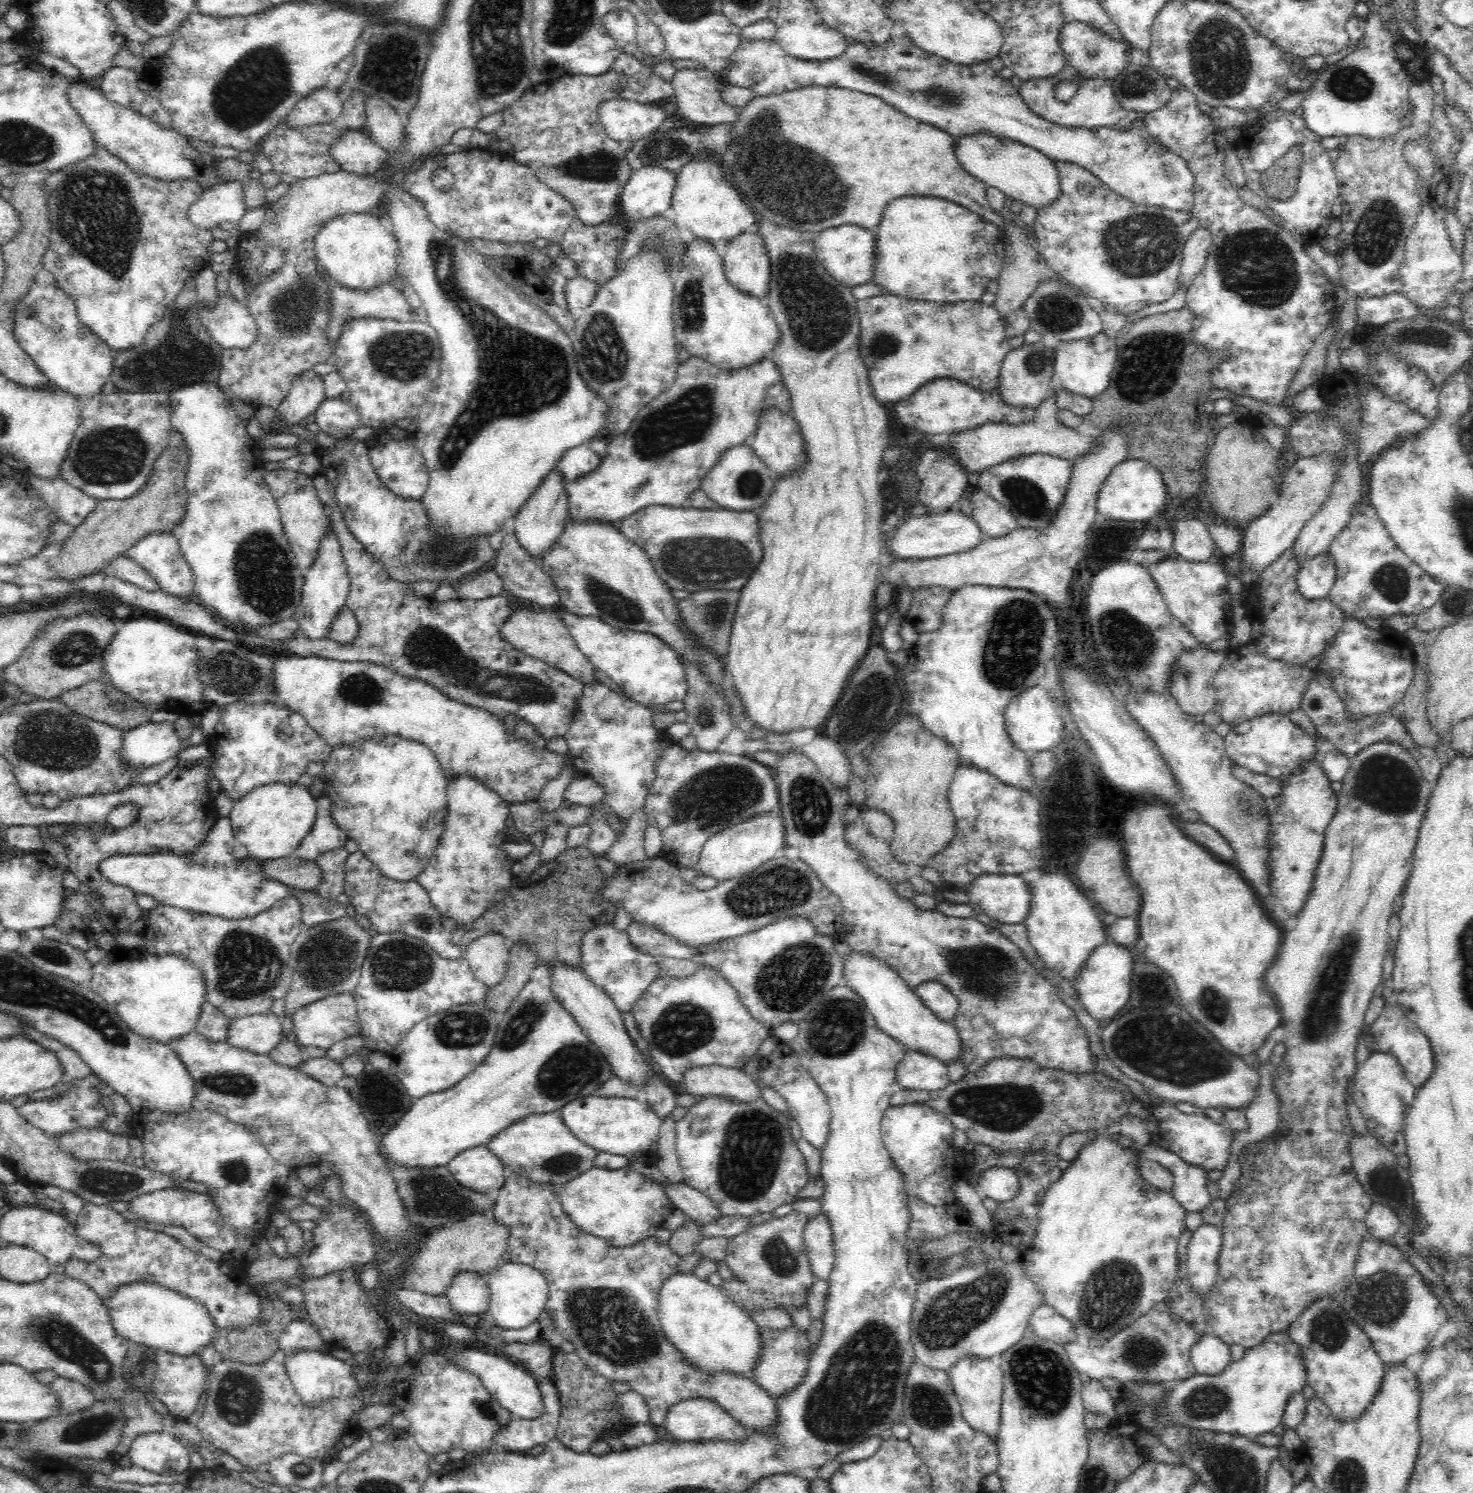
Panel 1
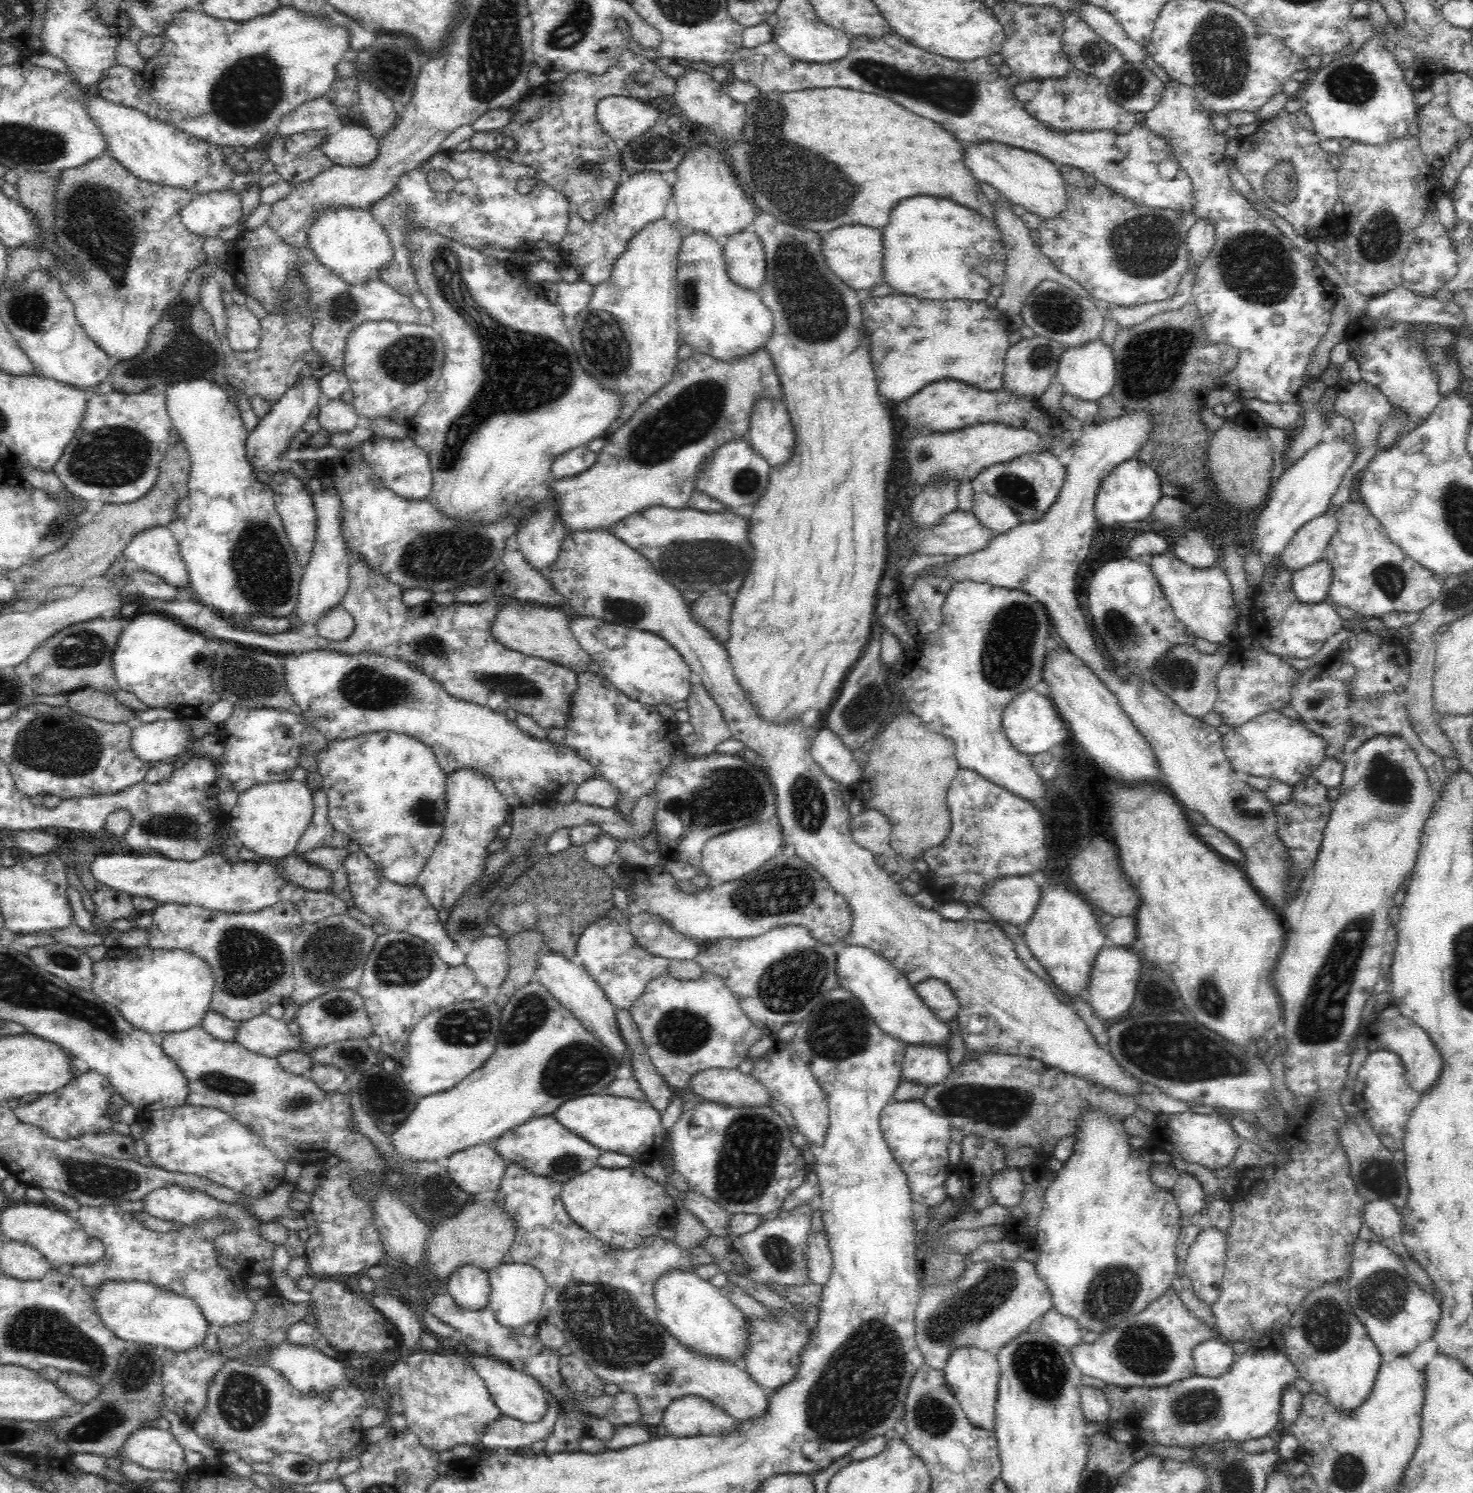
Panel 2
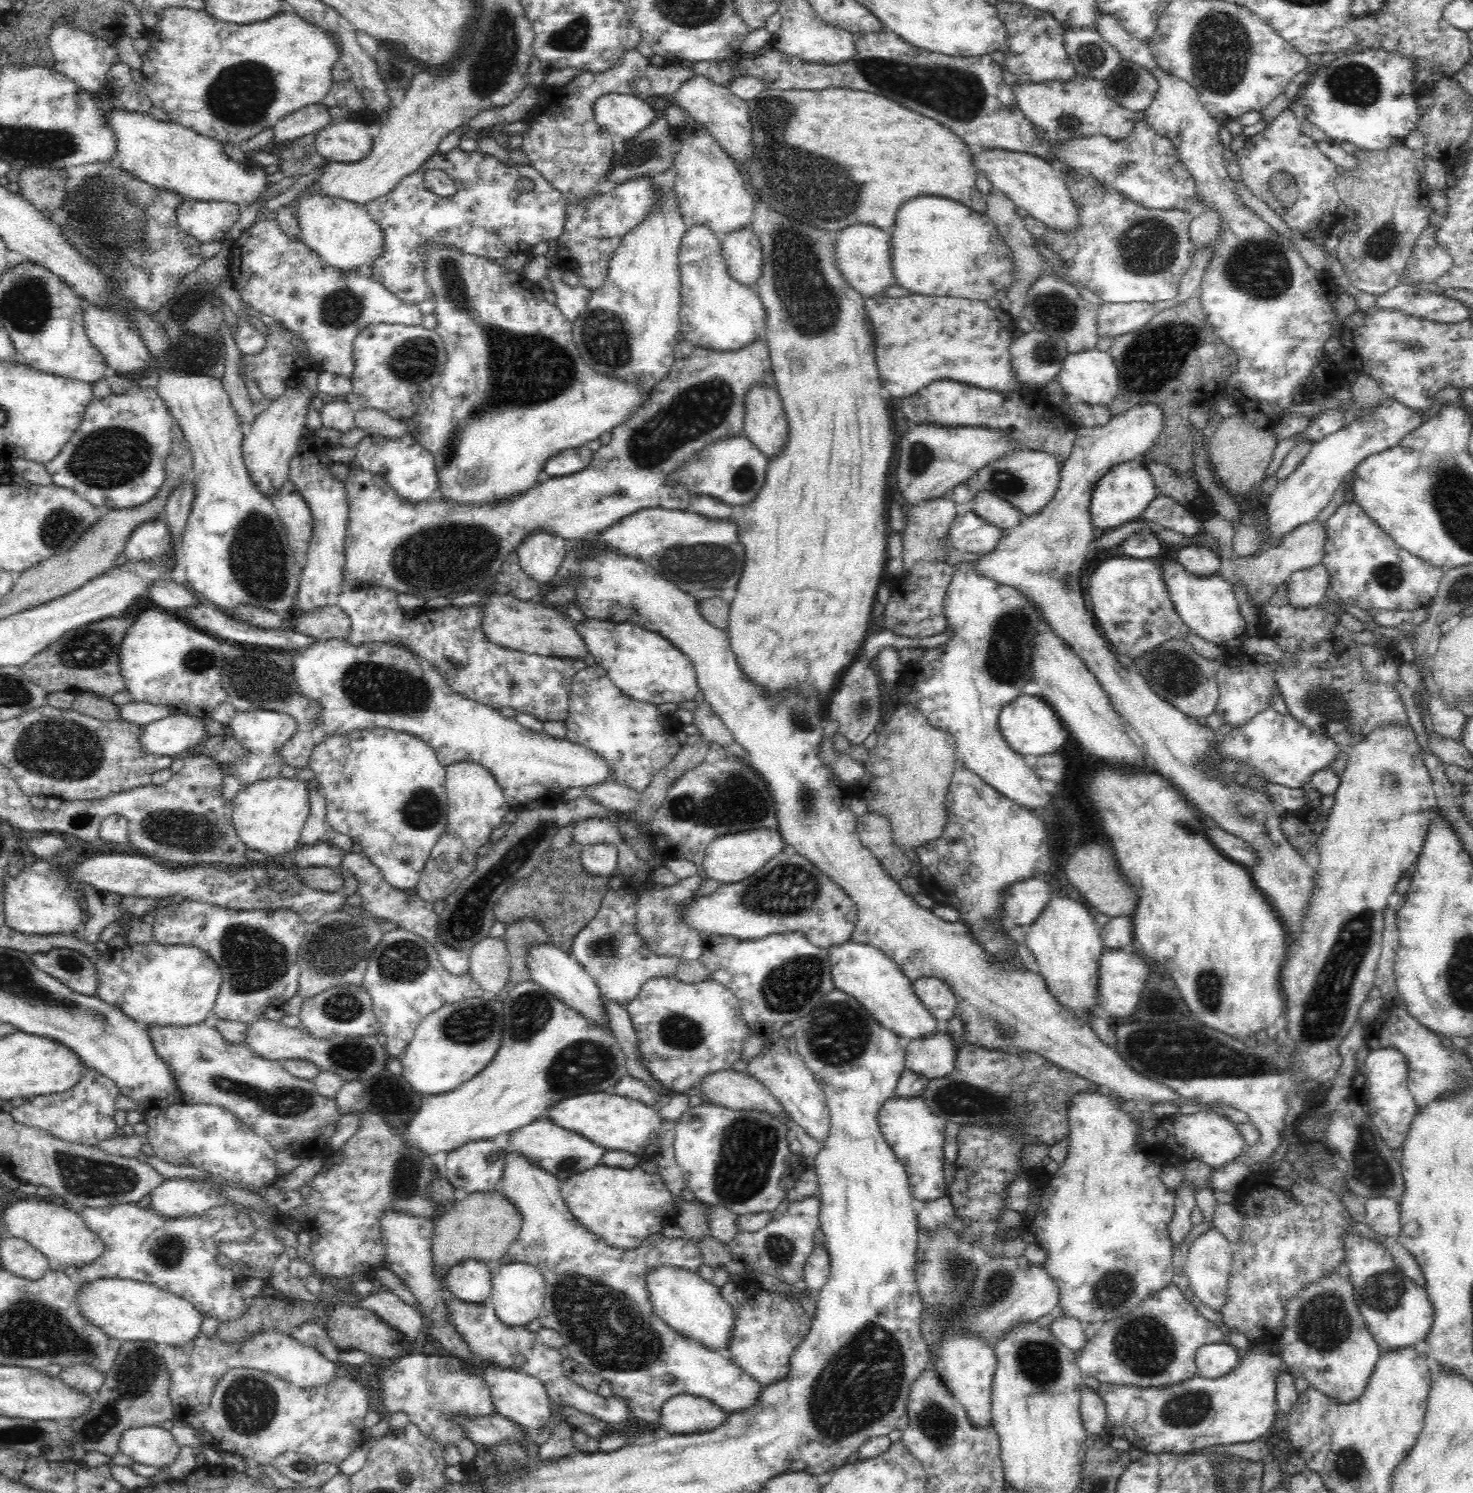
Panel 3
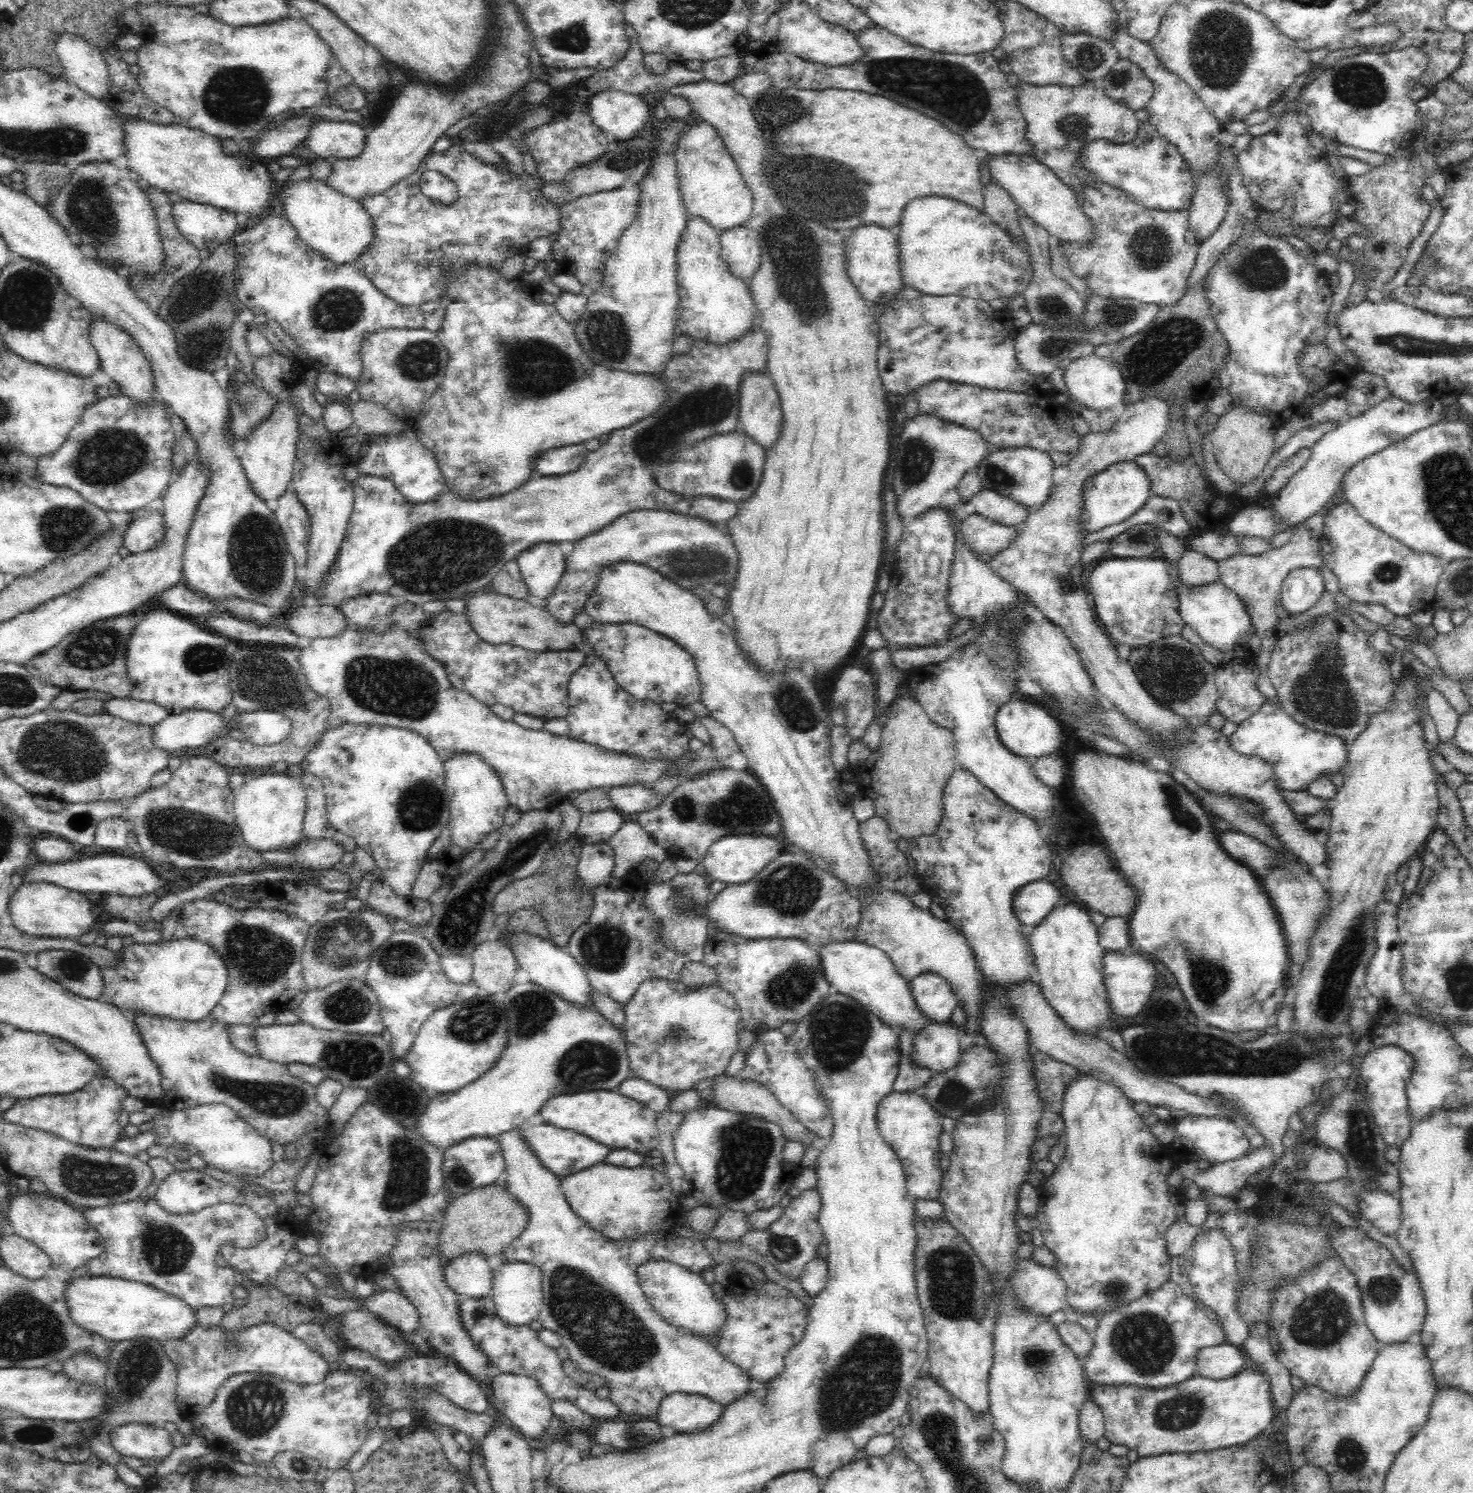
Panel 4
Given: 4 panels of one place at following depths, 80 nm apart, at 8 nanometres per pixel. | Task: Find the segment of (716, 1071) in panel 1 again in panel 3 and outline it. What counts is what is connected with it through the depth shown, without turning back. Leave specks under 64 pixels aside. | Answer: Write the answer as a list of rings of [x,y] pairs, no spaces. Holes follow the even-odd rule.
[[[719,1070],[697,1083],[704,1100],[730,1110],[766,1110],[784,1122],[784,1108],[754,1077],[736,1070]]]

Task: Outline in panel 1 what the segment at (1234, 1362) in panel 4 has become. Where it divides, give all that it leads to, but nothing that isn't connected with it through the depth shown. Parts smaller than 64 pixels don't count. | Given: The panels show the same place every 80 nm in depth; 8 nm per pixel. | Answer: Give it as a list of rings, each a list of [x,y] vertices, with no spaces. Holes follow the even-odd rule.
[[[1208,1332],[1199,1336],[1189,1355],[1196,1373],[1212,1376],[1228,1366],[1231,1352],[1230,1345]]]

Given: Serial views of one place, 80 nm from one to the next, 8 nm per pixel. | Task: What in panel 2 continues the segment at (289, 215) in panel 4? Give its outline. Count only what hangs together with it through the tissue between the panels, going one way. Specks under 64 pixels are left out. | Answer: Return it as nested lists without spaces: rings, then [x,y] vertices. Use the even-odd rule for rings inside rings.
[[[348,207],[328,209],[319,214],[314,226],[309,230],[309,247],[314,251],[316,259],[320,263],[349,285],[359,285],[372,281],[370,278],[374,274],[379,278],[379,272],[392,262],[394,254],[388,231],[374,218],[374,215],[367,210]]]

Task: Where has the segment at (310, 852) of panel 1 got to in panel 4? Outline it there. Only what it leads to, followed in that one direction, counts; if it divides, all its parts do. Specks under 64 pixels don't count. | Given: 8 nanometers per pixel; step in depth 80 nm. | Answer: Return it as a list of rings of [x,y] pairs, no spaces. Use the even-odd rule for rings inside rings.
[[[304,773],[302,778],[306,789],[307,810],[303,825],[303,839],[320,840],[330,839],[343,848],[344,853],[353,852],[356,848],[355,841],[348,835],[342,835],[329,825],[325,793],[323,792],[320,778],[310,773]]]

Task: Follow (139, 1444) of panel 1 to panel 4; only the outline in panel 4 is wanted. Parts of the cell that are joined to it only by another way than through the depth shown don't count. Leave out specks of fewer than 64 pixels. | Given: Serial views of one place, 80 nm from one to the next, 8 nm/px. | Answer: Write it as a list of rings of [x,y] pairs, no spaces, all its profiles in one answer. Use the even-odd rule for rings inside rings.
[[[147,1424],[124,1425],[114,1429],[111,1434],[113,1447],[123,1456],[140,1460],[159,1460],[168,1458],[176,1448],[171,1434],[164,1429]]]

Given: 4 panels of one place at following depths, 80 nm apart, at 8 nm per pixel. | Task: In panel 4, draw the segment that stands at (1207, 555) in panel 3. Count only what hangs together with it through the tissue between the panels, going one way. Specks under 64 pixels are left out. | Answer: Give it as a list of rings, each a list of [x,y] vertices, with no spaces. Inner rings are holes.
[[[1186,549],[1177,560],[1179,578],[1188,585],[1206,585],[1219,580],[1219,566],[1214,558]]]

